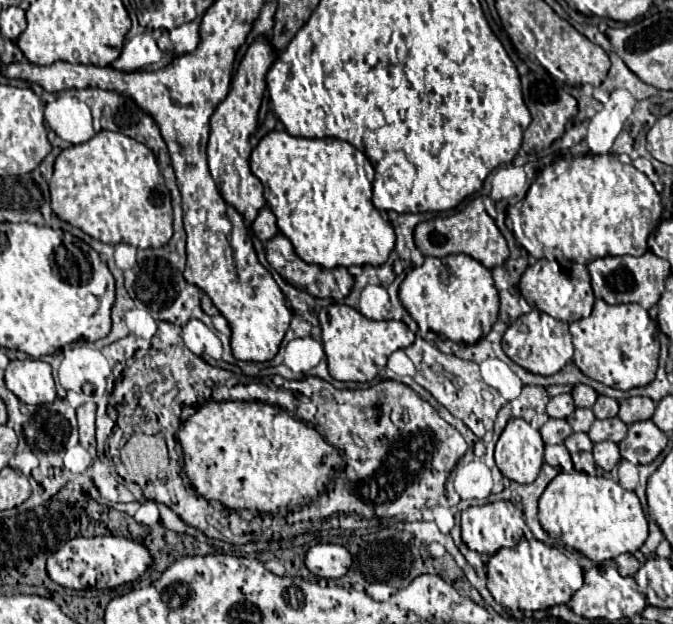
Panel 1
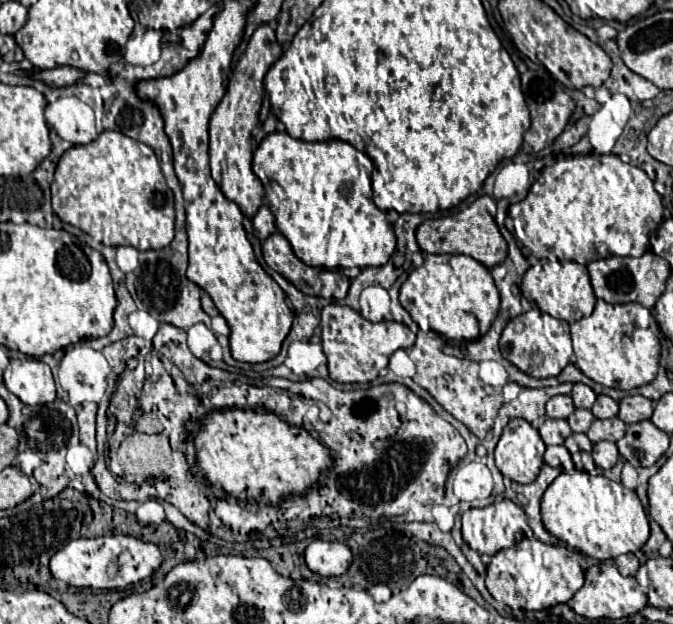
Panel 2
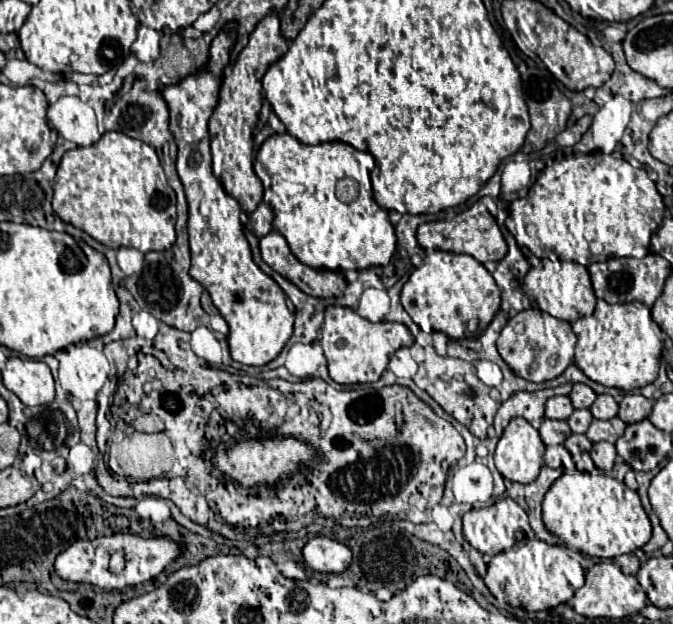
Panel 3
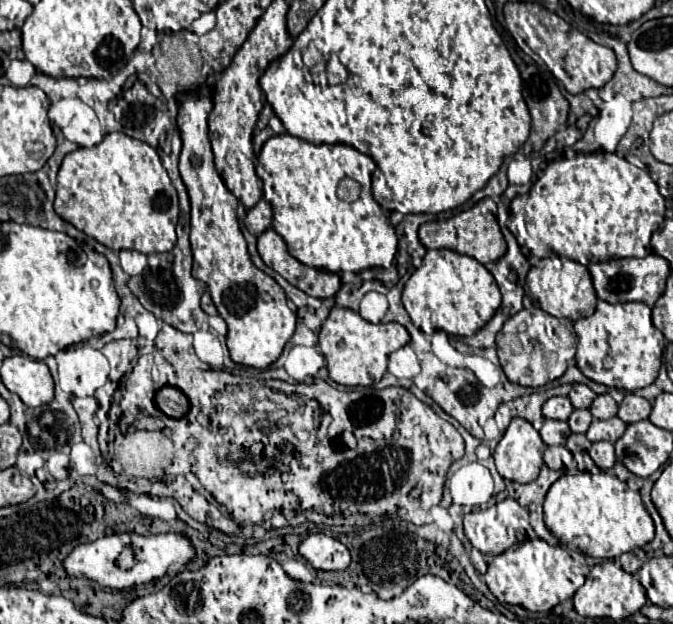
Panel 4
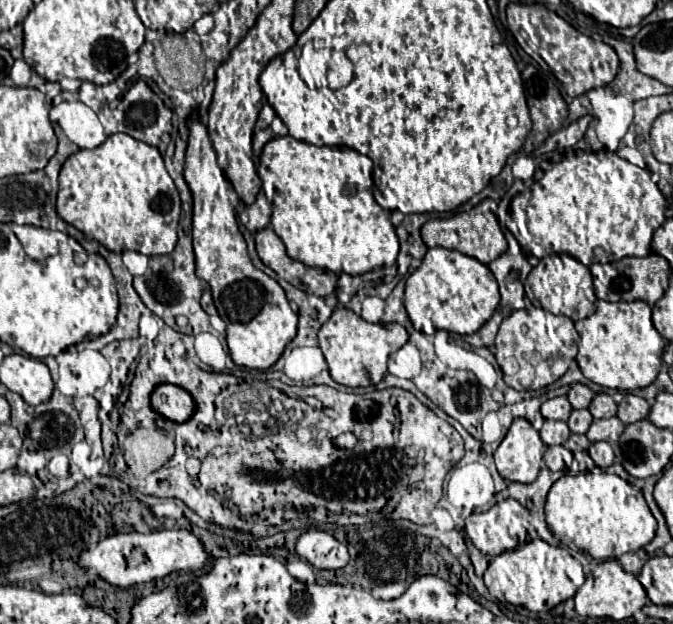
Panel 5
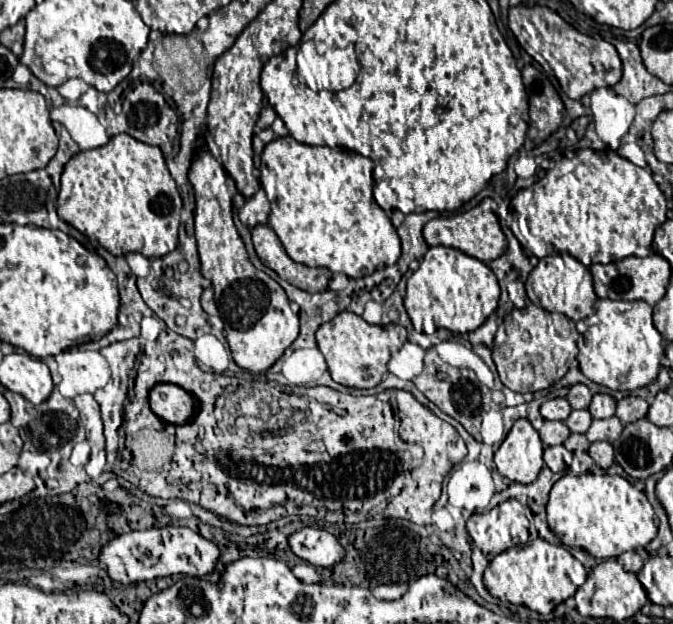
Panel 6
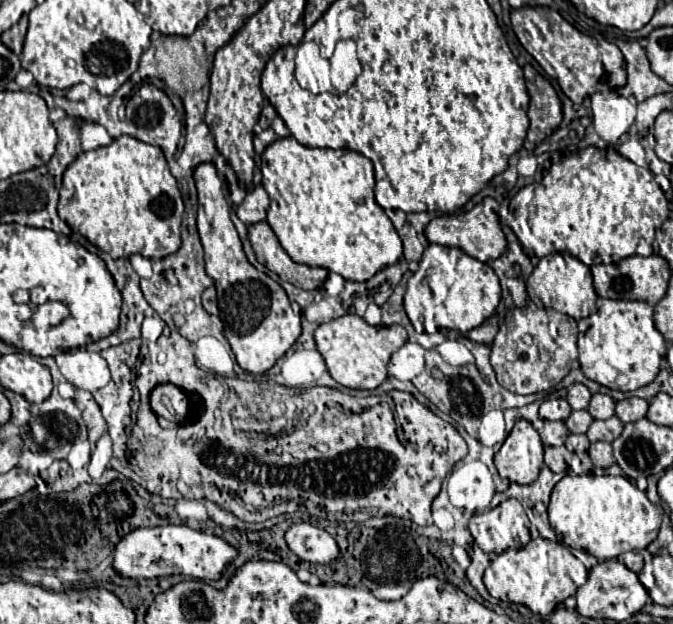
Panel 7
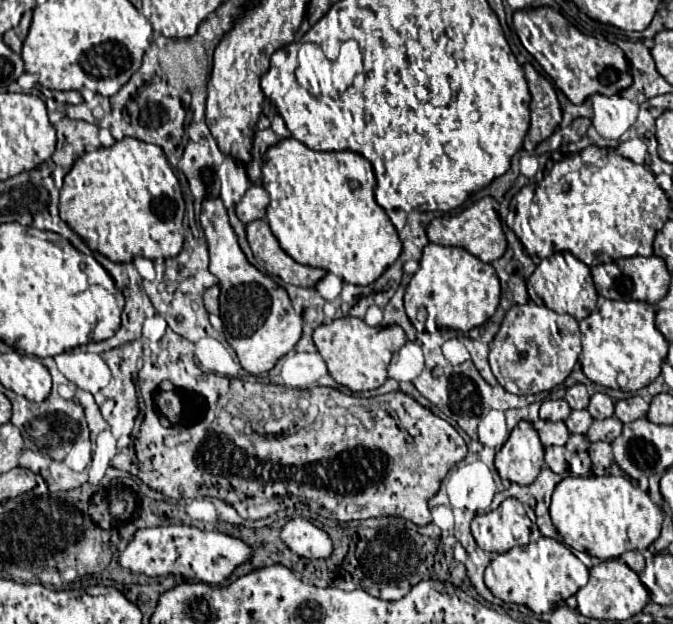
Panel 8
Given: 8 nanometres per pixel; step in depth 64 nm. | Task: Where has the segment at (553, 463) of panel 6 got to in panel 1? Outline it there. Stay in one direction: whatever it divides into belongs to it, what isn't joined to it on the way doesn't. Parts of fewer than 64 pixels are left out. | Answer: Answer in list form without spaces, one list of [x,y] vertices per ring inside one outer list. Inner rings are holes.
[[[564,444],[546,445],[544,461],[554,468],[561,468],[565,472],[571,472],[574,469],[570,453]]]

